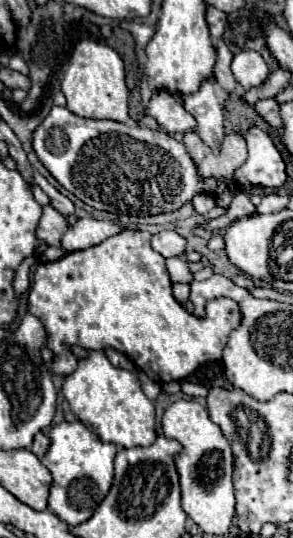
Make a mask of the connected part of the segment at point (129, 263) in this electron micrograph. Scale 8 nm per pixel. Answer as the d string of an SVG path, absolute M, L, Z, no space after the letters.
M124 230L88 250L70 252L56 262L36 266L30 284L28 312L40 318L48 330L48 348L56 354L56 360L50 366L54 374L68 376L76 368L78 358L70 354L68 346L82 346L86 350L104 350L108 346L116 348L118 352L126 354L156 384L184 380L198 366L222 358L230 328L236 328L238 320L242 318L238 304L234 304L230 298L218 298L208 302L202 320L194 314L188 314L184 306L178 304L172 296L172 282L166 272L164 258L152 250L150 238L150 232Z

